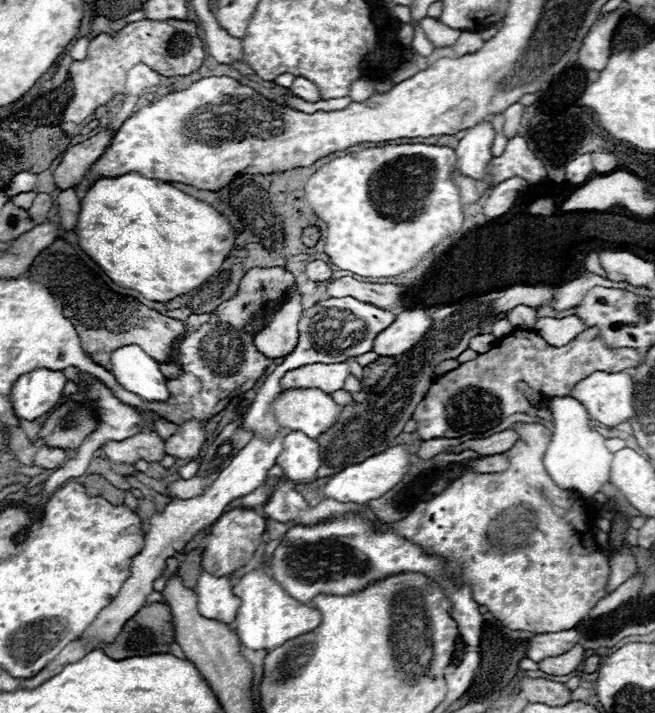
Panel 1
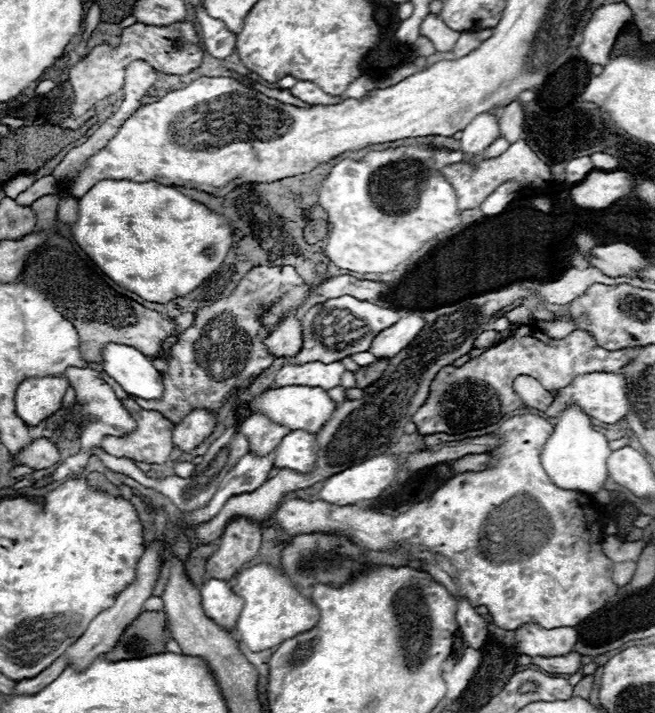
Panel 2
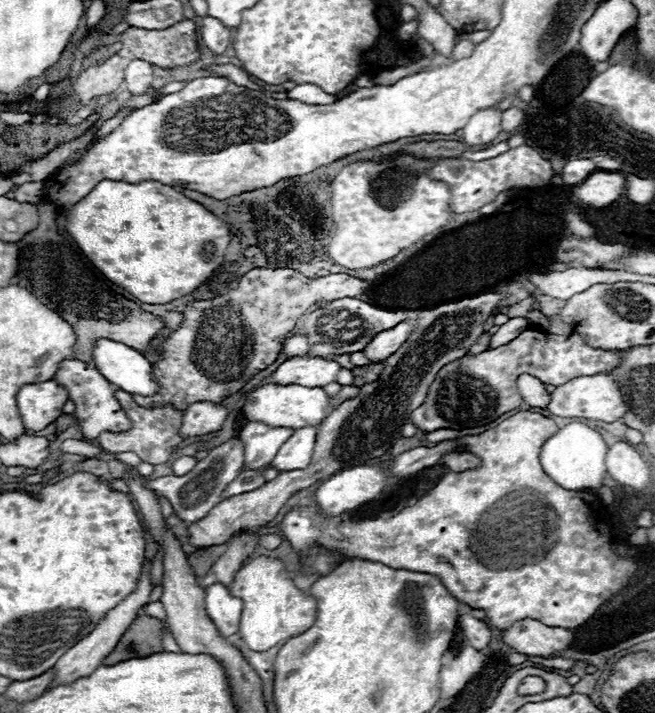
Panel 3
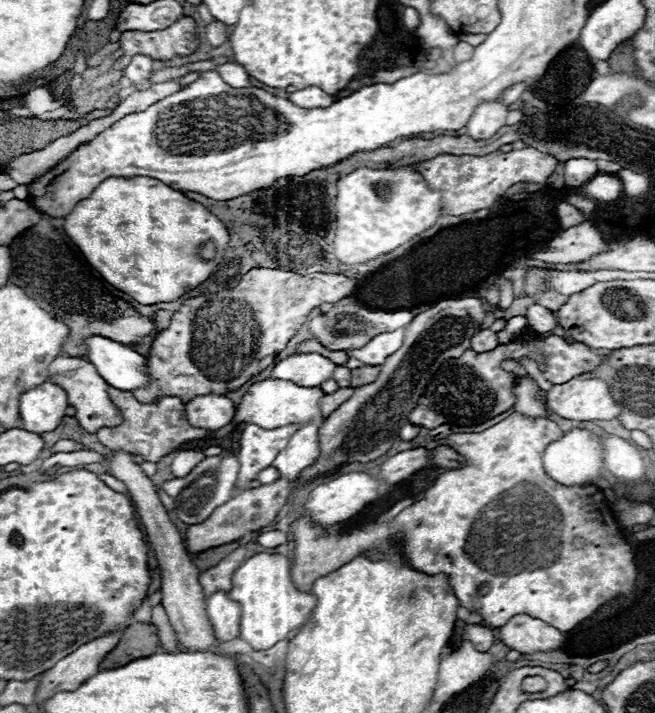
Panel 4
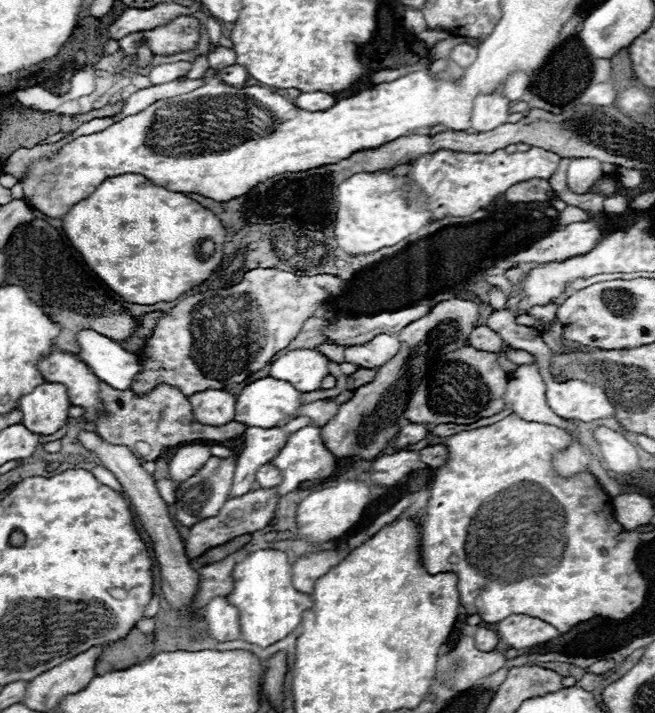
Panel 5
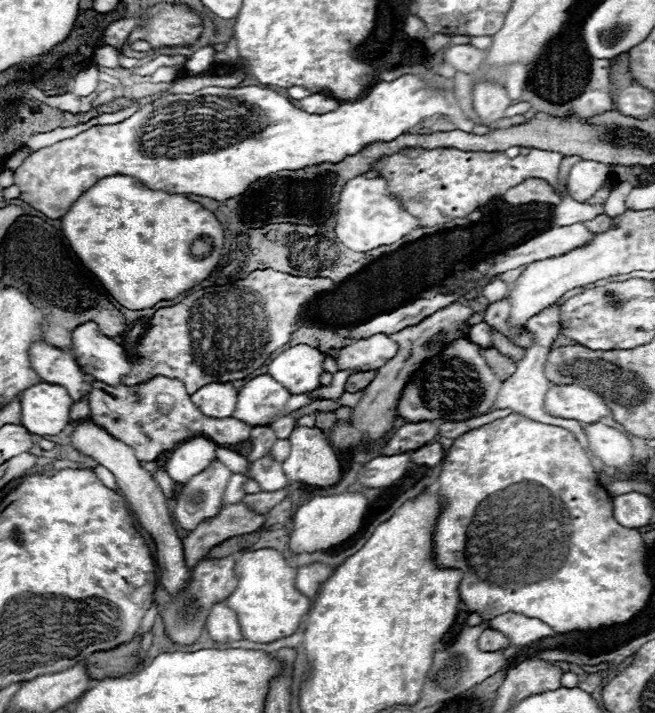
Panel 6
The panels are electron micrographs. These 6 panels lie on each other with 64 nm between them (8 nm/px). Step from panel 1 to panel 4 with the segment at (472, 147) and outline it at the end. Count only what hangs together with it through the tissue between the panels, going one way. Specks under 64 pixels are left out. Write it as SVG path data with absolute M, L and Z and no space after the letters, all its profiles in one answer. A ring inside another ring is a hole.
M500 100L478 104L466 126L468 136L472 136L476 140L492 136L498 128L502 128L506 124L506 114L508 114L508 106L502 104Z

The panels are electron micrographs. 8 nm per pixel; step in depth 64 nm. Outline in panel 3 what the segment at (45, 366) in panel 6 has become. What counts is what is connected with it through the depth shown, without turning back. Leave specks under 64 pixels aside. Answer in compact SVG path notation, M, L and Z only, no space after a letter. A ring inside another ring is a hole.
M64 360L58 366L54 380L68 390L68 396L76 406L74 418L78 420L80 430L86 438L96 440L100 432L122 432L132 426L126 412L120 408L118 400L114 398L114 386L108 384L108 380L104 380L104 376L100 376L100 372L92 364L82 360Z

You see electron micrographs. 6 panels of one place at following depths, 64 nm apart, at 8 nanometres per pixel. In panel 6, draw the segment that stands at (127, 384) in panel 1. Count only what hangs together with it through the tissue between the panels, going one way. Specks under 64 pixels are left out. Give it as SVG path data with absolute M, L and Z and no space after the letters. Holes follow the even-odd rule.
M94 322L80 324L72 330L70 352L76 364L104 384L122 384L120 378L128 374L128 360L122 346L102 334Z

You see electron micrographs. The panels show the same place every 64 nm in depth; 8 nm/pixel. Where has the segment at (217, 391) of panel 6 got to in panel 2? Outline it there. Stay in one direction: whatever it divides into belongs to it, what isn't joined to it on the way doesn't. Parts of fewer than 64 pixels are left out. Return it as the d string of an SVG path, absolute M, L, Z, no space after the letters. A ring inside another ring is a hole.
M204 408L186 414L182 422L172 430L174 446L180 446L184 452L194 450L216 428L216 416L216 412L208 412Z

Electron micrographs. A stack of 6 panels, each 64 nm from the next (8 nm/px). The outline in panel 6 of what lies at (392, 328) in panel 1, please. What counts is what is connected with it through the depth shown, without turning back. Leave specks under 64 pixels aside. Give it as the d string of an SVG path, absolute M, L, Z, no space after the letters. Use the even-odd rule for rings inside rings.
M376 334L344 346L338 352L336 364L338 370L352 370L352 372L362 372L364 368L378 370L392 356L396 356L396 352L398 344L394 340L390 340L386 334Z

